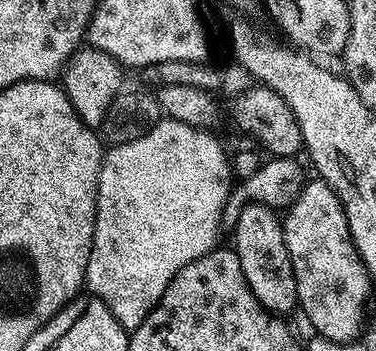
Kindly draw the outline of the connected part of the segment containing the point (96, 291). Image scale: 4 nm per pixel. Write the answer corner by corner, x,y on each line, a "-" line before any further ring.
163,117
143,137
112,146
103,156
95,202
95,236
85,287
110,309
128,333
138,329
145,317
149,317
165,289
169,289
169,281
173,281
185,265
216,250
218,243
215,242
221,232
223,210
233,186
233,176
229,155
211,134
202,127

